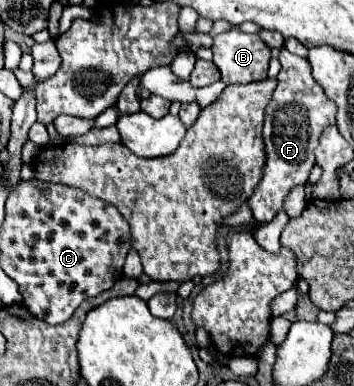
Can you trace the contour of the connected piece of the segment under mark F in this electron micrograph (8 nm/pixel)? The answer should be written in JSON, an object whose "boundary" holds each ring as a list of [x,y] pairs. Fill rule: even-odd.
{"boundary":[[[281,49],[279,55],[281,71],[277,75],[277,89],[273,99],[265,109],[263,139],[267,151],[267,163],[263,169],[263,179],[255,193],[247,201],[253,209],[253,217],[259,223],[269,223],[283,207],[283,199],[295,185],[305,185],[309,171],[315,165],[315,147],[319,145],[319,135],[331,123],[335,123],[335,105],[323,93],[323,87],[311,77],[311,65],[307,59]]]}

